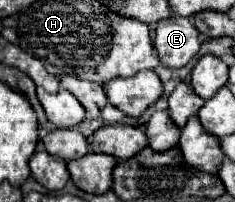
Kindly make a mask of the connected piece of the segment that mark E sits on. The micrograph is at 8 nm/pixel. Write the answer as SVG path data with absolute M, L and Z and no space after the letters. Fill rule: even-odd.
M170 16L156 26L154 48L168 68L182 68L200 50L200 32L184 16Z

